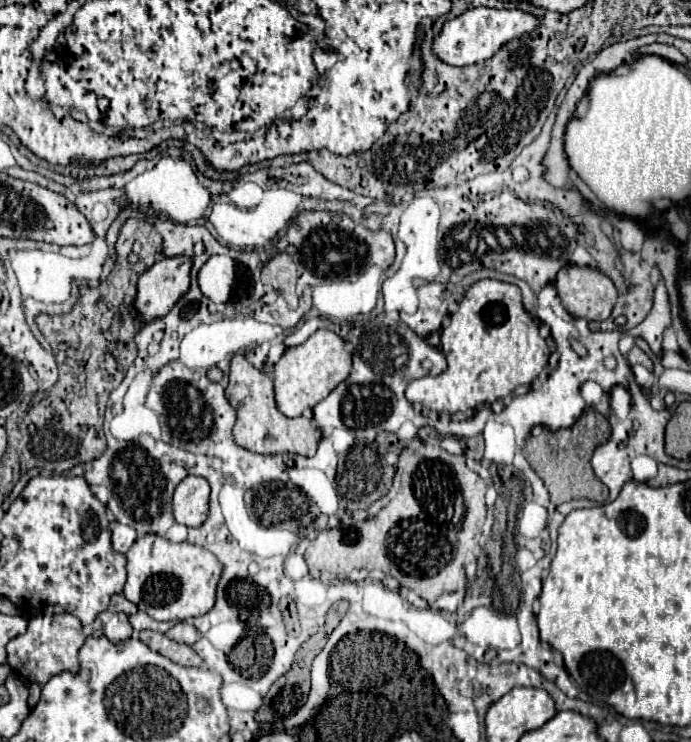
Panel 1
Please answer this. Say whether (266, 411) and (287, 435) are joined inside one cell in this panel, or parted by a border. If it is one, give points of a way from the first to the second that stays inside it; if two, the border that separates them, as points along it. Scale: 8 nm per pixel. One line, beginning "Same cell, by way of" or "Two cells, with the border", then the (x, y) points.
Same cell, by way of (269, 425)

